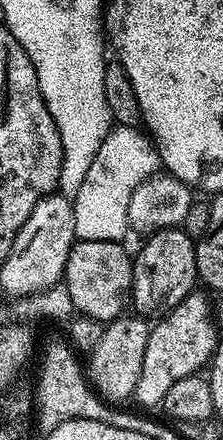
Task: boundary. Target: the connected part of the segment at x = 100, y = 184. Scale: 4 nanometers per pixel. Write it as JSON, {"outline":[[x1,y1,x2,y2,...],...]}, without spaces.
{"outline":[[117,125,110,129,107,139,103,139,103,147,95,151,95,160,83,178,83,187,79,187,77,194,71,198,77,241,124,242,125,236,131,233,127,217,131,195,143,179,152,177,161,168,161,156,148,132,132,125]]}

